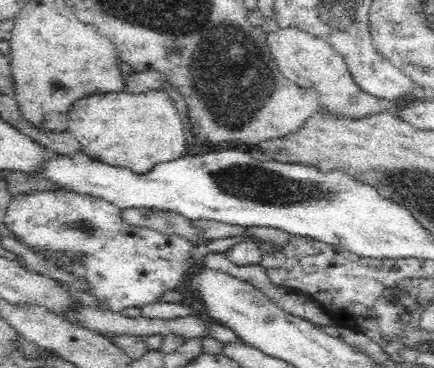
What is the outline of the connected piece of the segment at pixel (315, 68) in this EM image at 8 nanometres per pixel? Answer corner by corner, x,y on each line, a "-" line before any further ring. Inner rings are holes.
285,27
265,33
266,43
280,71
290,82
303,88
318,90
318,102
332,113
348,118
361,118
372,114
388,112
392,103
370,97
358,89
343,57
325,39
296,27

